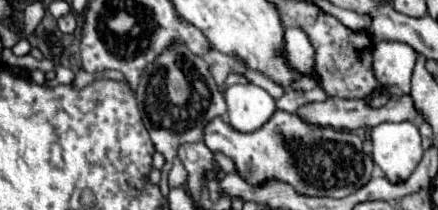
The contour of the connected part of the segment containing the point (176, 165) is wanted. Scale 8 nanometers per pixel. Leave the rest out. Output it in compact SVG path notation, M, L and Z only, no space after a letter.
M174 158L174 162L172 162L170 174L168 174L168 182L170 182L170 188L182 186L186 182L186 168L182 168L182 162L178 158Z

